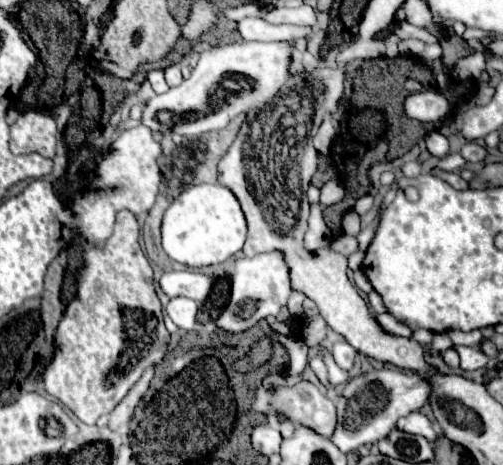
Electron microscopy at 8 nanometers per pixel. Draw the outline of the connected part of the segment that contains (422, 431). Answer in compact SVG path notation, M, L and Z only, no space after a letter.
M413 411L413 413L409 413L407 417L399 419L399 421L397 421L397 427L399 427L401 431L405 431L405 433L423 435L423 437L427 437L429 441L435 441L435 439L437 439L437 431L435 431L431 419L429 419L427 415L423 415L421 411Z

